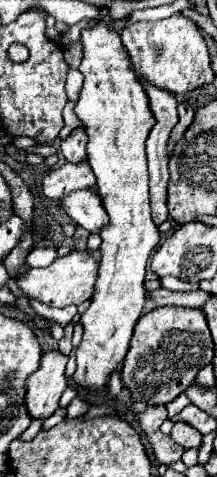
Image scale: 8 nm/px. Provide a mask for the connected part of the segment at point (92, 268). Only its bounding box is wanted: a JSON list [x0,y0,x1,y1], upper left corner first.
[17,251,99,307]

